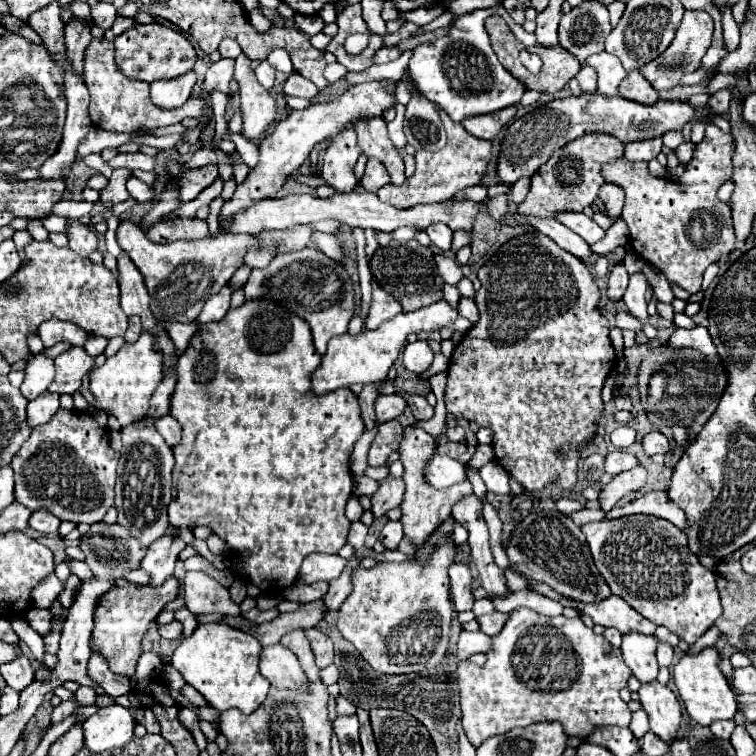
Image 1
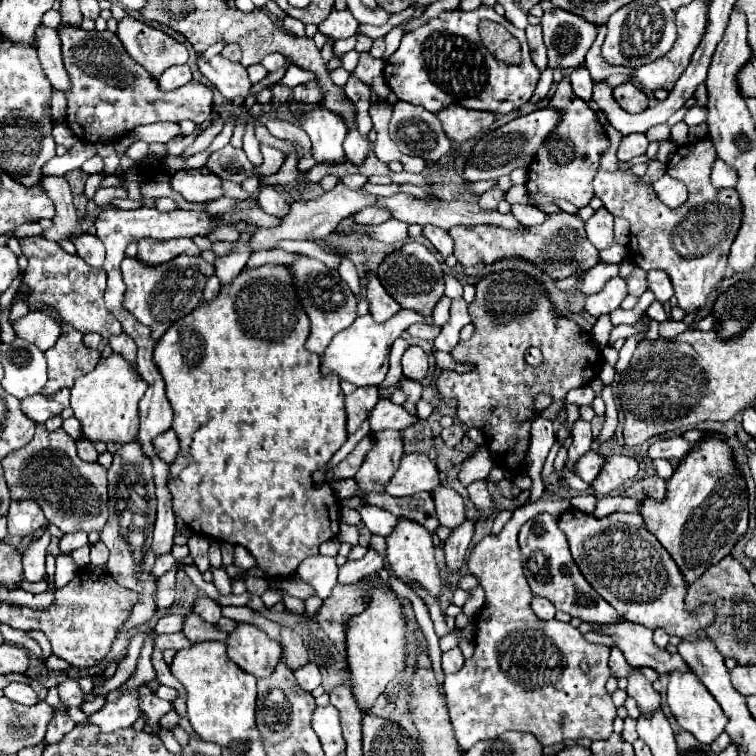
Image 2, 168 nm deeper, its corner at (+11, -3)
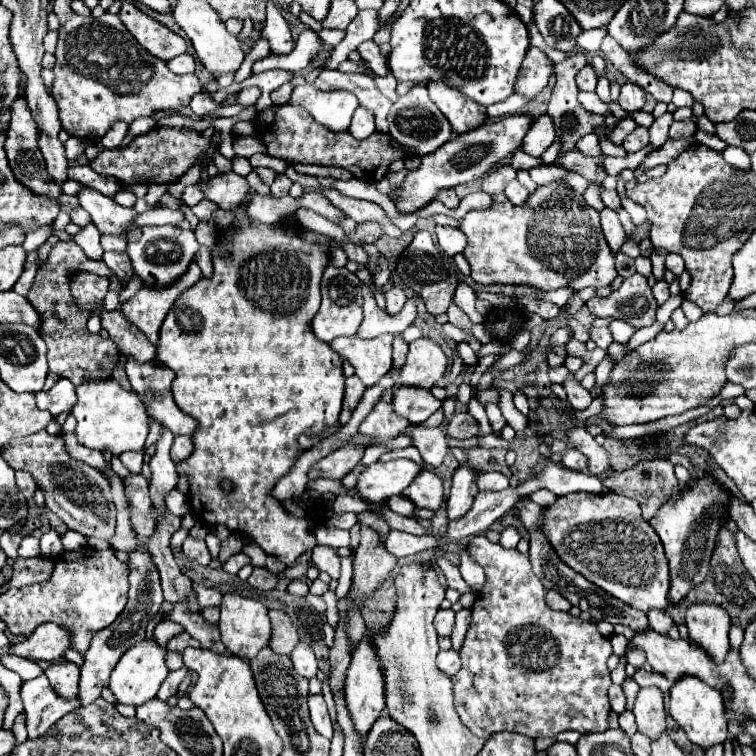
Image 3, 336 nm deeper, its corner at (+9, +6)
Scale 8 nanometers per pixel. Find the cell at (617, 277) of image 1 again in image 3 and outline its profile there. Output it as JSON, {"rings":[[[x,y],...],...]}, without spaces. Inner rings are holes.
{"rings":[[[640,273],[624,279],[622,287],[612,291],[610,297],[592,297],[586,307],[594,317],[614,317],[632,325],[634,329],[652,325],[658,311],[652,287],[648,285],[648,279]]]}

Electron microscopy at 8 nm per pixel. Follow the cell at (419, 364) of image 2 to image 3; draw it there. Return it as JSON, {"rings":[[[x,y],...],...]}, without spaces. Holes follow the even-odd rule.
{"rings":[[[416,339],[410,343],[410,351],[406,355],[406,363],[402,365],[398,373],[396,387],[400,385],[410,385],[410,387],[422,387],[422,389],[432,389],[438,379],[446,373],[448,359],[442,351],[442,347],[428,339]]]}

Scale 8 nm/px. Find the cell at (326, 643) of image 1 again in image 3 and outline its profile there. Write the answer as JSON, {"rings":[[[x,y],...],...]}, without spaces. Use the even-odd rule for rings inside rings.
{"rings":[[[272,609],[268,611],[270,623],[272,623],[272,637],[270,637],[270,649],[276,653],[288,655],[294,649],[294,643],[298,643],[298,633],[290,621],[290,617],[284,611]]]}

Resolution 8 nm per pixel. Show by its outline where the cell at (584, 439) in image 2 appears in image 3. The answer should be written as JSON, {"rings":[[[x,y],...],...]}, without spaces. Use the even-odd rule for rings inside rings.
{"rings":[[[568,375],[568,377],[564,379],[562,387],[564,387],[566,395],[568,395],[568,401],[574,405],[574,409],[582,411],[582,409],[586,409],[586,407],[592,403],[590,391],[586,391],[574,375]]]}

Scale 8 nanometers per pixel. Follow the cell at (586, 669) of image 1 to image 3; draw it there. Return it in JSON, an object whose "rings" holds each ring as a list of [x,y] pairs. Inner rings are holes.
{"rings":[[[476,535],[470,541],[470,557],[484,567],[486,583],[476,595],[472,623],[460,649],[462,669],[452,679],[454,707],[462,723],[484,739],[500,731],[512,731],[532,739],[556,737],[562,731],[578,731],[580,735],[606,731],[610,715],[610,671],[606,667],[612,655],[610,639],[600,635],[594,623],[586,623],[570,613],[552,611],[544,601],[546,587],[534,575],[528,557],[518,553],[518,549],[504,549],[490,543],[484,535]]]}

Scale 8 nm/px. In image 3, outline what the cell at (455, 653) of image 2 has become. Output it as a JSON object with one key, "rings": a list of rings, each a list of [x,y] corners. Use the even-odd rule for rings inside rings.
{"rings":[[[450,649],[450,651],[440,651],[438,657],[436,657],[436,665],[438,665],[438,669],[440,669],[444,675],[454,677],[454,675],[458,673],[458,669],[460,669],[460,655],[458,655],[454,649]]]}

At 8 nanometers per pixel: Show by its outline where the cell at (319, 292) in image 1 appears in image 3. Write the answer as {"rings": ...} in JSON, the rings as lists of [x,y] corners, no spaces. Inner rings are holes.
{"rings":[[[326,267],[324,277],[322,277],[322,305],[312,321],[314,335],[320,341],[330,343],[336,337],[350,337],[358,331],[362,323],[362,289],[360,289],[360,279],[352,275],[348,269],[338,269],[338,267]]]}

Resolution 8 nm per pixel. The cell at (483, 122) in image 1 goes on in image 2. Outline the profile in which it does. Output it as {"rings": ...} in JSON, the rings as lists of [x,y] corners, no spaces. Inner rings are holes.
{"rings":[[[444,108],[444,112],[440,112],[438,118],[442,122],[446,136],[452,142],[466,142],[488,132],[496,120],[496,114],[468,112],[466,108]]]}

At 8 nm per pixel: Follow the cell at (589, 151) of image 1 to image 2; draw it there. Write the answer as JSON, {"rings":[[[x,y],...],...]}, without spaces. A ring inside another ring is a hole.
{"rings":[[[562,78],[562,82],[556,86],[554,96],[550,98],[550,106],[560,108],[564,112],[564,120],[560,122],[560,128],[548,136],[548,140],[542,144],[540,152],[536,154],[536,162],[528,166],[528,196],[532,204],[552,204],[554,200],[568,200],[574,206],[582,208],[592,198],[592,172],[596,172],[600,164],[600,156],[610,148],[610,140],[604,134],[602,124],[592,116],[592,108],[578,100],[576,94],[570,90],[570,80]]]}

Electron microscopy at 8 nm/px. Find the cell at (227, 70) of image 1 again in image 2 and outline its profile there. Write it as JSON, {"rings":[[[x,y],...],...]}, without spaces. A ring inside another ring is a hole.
{"rings":[[[60,28],[58,32],[62,40],[64,66],[72,80],[72,88],[66,94],[66,122],[80,140],[116,142],[140,124],[192,120],[200,126],[210,118],[212,88],[202,82],[190,80],[172,92],[160,92],[156,78],[148,76],[140,64],[126,56],[120,40],[112,32],[86,32],[82,28]]]}

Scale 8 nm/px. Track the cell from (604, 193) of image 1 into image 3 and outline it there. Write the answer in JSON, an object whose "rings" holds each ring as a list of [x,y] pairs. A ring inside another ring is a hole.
{"rings":[[[604,209],[600,213],[600,217],[602,217],[602,229],[604,229],[604,235],[606,235],[606,241],[608,241],[610,249],[614,253],[618,253],[620,247],[622,247],[622,243],[626,241],[626,231],[624,231],[624,227],[622,227],[616,211]]]}

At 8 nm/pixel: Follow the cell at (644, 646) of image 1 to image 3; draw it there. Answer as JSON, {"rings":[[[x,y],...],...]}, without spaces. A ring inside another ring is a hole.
{"rings":[[[654,687],[640,689],[632,713],[636,715],[638,733],[646,735],[650,741],[656,741],[666,731],[666,711],[662,691],[654,691]]]}

